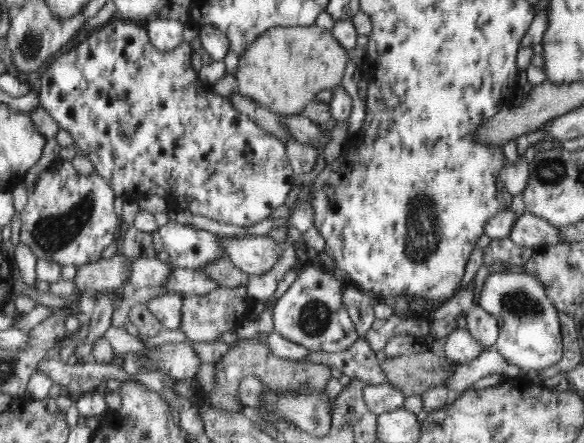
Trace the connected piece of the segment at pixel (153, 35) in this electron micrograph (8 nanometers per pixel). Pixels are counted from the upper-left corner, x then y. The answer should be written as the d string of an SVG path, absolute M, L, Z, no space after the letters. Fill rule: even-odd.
M150 17L147 22L148 37L150 43L159 51L171 52L183 42L184 25L177 20L161 20Z

